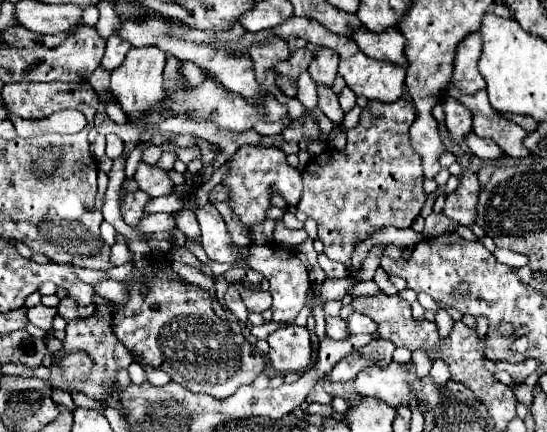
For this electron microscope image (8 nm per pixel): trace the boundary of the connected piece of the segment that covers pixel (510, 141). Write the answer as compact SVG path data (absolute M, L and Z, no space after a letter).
M449 82L445 92L451 98L455 96L455 100L459 100L463 106L467 106L471 110L471 114L473 114L473 132L477 136L493 138L495 144L511 158L525 158L529 154L529 150L523 146L523 138L527 136L527 132L521 126L513 124L503 114L499 114L497 110L493 110L485 90L479 90L473 96L465 96Z

